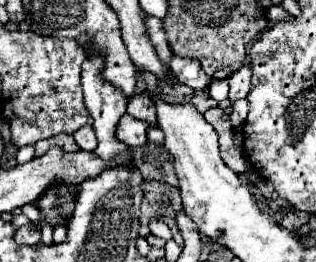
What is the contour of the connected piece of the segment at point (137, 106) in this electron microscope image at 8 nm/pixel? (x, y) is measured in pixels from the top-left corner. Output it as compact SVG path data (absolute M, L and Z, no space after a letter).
M145 94L131 96L131 100L127 104L127 114L131 114L137 120L143 120L147 124L155 124L157 122L155 102L149 96L145 96Z

